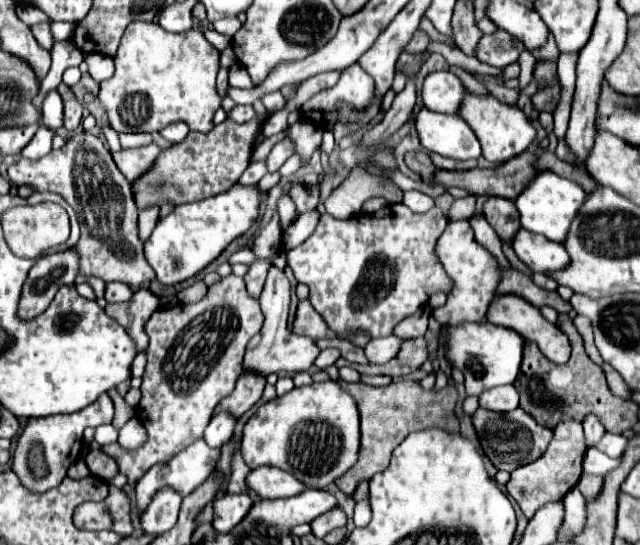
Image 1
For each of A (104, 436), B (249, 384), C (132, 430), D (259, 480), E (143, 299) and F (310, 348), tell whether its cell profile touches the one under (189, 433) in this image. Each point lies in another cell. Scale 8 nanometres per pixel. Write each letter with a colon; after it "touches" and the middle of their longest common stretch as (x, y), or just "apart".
A: touches (108, 443)
B: touches (227, 395)
C: touches (138, 445)
D: apart
E: touches (145, 330)
F: touches (254, 335)

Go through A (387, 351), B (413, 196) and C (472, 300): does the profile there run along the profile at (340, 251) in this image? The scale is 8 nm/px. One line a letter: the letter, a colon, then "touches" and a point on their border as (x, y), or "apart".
A: touches (381, 336)
B: touches (416, 211)
C: touches (439, 258)

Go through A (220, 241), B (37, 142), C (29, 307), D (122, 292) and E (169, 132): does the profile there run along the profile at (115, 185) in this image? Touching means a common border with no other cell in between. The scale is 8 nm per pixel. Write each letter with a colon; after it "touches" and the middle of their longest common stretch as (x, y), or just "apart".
A: touches (147, 260)
B: touches (36, 159)
C: touches (78, 259)
D: touches (123, 283)
E: apart

